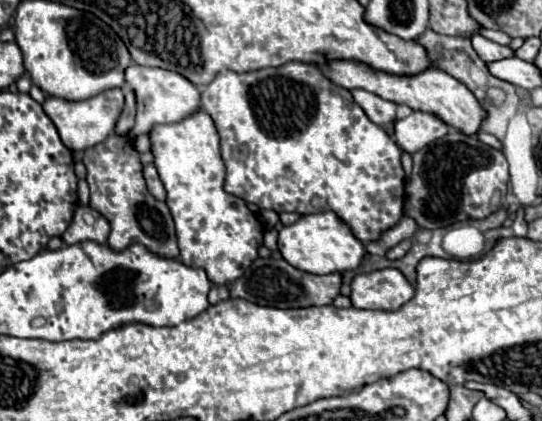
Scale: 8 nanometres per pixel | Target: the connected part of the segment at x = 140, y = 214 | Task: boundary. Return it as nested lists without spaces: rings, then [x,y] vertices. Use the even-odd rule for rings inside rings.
[[[113,132],[101,144],[87,148],[83,164],[87,168],[87,184],[91,190],[89,206],[103,214],[111,224],[109,244],[115,244],[115,248],[127,248],[127,244],[139,240],[139,244],[147,244],[147,248],[159,252],[159,256],[179,256],[169,208],[165,202],[159,202],[149,194],[143,178],[143,164],[129,134]]]

